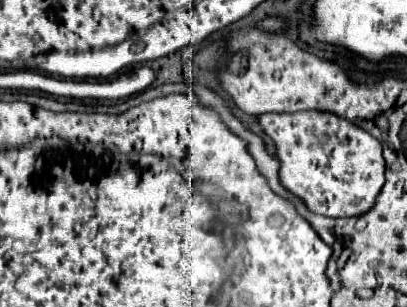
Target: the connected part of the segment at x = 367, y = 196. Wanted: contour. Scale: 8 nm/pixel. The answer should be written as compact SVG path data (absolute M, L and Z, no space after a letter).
M317 109L297 113L263 113L257 115L257 121L263 133L275 143L281 185L293 195L297 195L311 213L325 217L355 217L371 209L385 181L385 161L381 155L381 143L371 133L339 115Z

